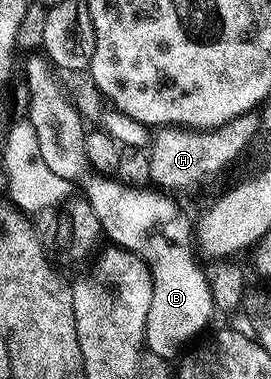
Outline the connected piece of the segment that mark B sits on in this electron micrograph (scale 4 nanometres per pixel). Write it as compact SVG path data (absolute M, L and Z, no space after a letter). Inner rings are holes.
M40 53L29 55L32 56L22 63L24 87L28 90L26 118L34 125L42 161L46 161L46 166L53 173L58 173L58 177L69 181L81 178L80 187L88 198L87 206L94 213L98 227L112 238L111 242L116 247L132 251L148 264L153 277L153 300L146 315L144 346L153 355L175 360L193 342L191 339L211 321L212 315L217 314L209 276L205 268L203 271L196 264L198 255L194 250L193 220L188 220L180 212L179 205L159 190L134 188L89 173L84 152L86 126L79 109L68 100L63 85L56 80L57 72L51 62ZM155 227L156 235L148 235Z

